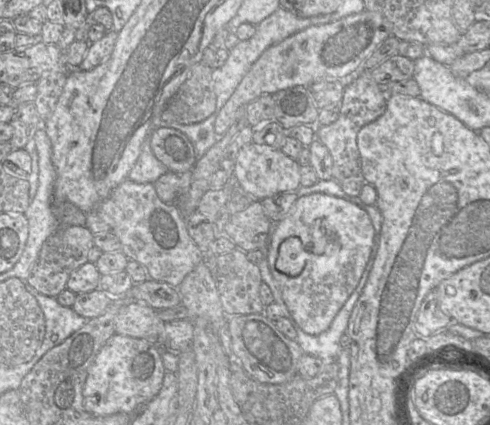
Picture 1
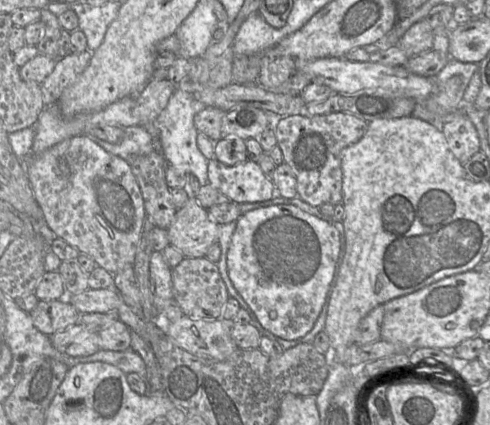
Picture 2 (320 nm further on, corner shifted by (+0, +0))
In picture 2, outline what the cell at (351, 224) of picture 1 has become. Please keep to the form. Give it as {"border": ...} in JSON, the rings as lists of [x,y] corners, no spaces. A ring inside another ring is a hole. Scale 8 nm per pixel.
{"border":[[[278,204],[247,211],[237,219],[236,228],[228,248],[226,263],[228,276],[237,292],[248,305],[247,311],[249,312],[251,319],[257,319],[262,327],[282,339],[297,340],[304,337],[313,329],[325,303],[328,289],[333,281],[340,254],[341,236],[338,229],[332,223],[313,216],[295,205]]]}

